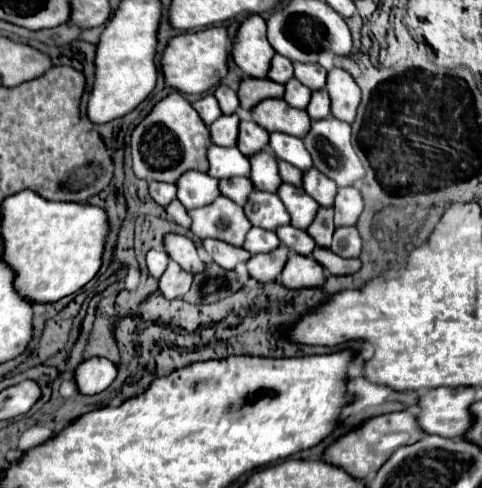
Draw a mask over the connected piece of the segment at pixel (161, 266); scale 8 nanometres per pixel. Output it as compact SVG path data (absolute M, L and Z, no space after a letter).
M151 249L147 253L147 267L149 267L149 273L155 279L159 279L159 275L163 275L163 271L167 269L169 261L171 259L167 259L167 251L155 251L155 249Z

